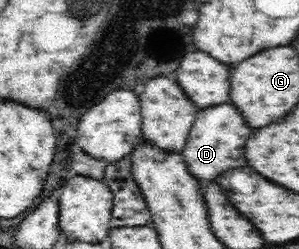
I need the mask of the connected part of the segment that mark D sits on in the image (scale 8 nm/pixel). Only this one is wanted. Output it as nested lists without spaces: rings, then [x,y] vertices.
[[[220,105],[206,111],[197,112],[194,123],[188,130],[184,147],[179,151],[183,163],[186,164],[186,171],[201,183],[210,183],[218,173],[230,169],[230,167],[242,167],[246,165],[246,139],[250,131],[242,123],[240,115],[234,111],[234,107]]]

